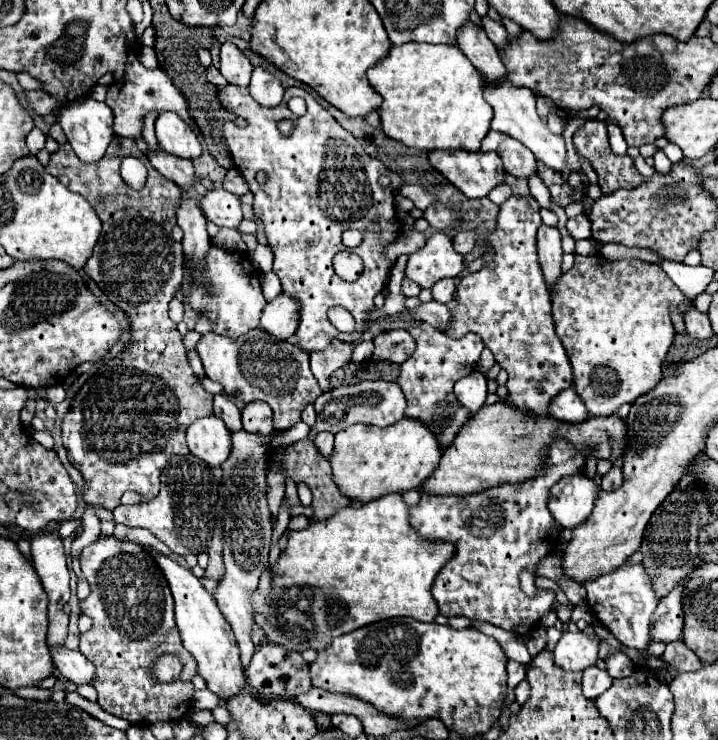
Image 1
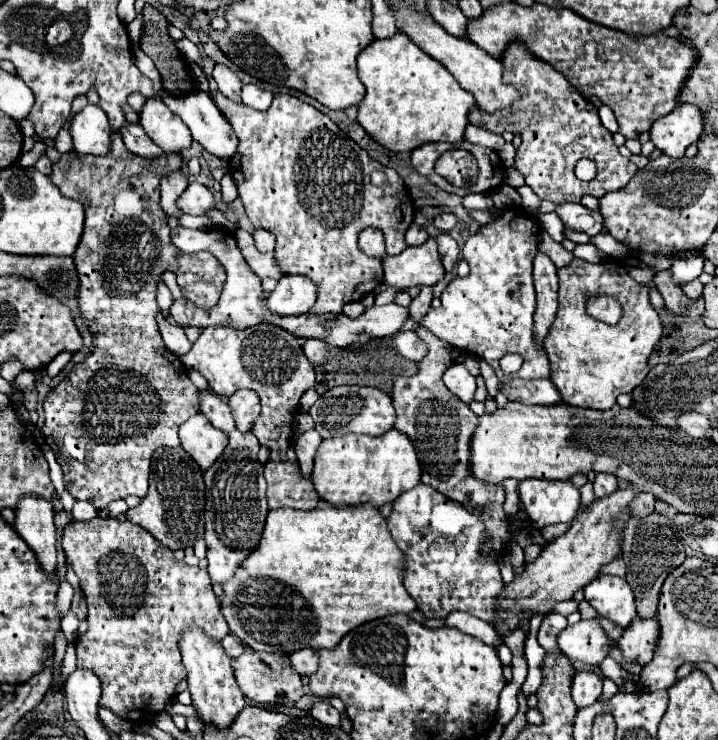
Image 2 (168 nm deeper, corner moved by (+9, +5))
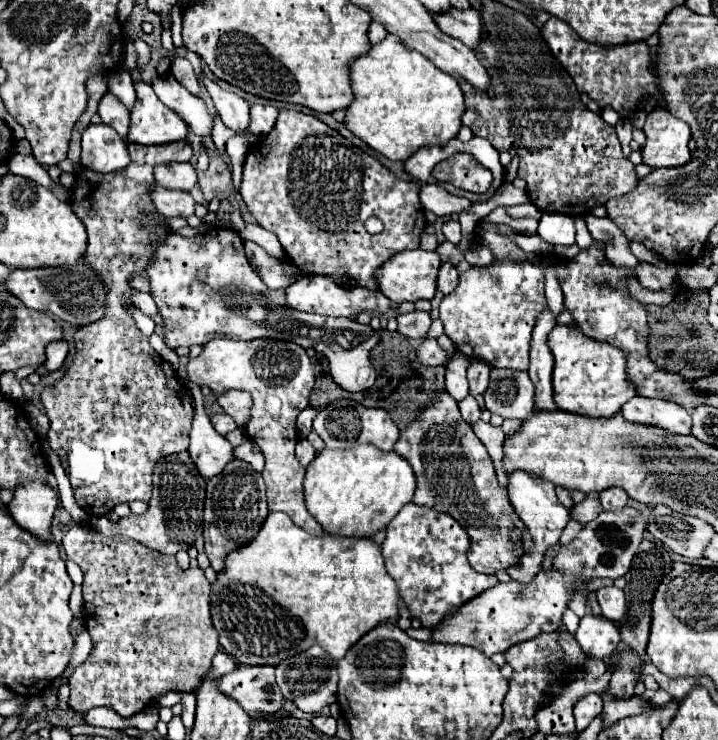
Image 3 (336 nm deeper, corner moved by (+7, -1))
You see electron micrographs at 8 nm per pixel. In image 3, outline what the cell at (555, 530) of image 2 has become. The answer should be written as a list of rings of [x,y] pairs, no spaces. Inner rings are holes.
[[[571,520],[565,528],[563,528],[563,532],[561,532],[561,538],[559,538],[559,544],[561,546],[567,546],[569,542],[573,542],[577,536],[579,536],[579,532],[585,528],[585,524],[579,524],[577,520]]]

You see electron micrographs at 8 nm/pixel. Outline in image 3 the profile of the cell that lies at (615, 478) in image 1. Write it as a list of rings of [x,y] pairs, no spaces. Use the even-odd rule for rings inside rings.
[[[609,488],[599,492],[599,500],[603,504],[603,510],[621,510],[627,504],[629,496],[621,488]]]

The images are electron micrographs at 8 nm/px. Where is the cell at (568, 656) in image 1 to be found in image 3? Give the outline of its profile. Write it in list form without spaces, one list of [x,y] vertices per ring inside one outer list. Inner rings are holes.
[[[587,614],[581,618],[575,638],[581,650],[589,658],[599,658],[599,660],[609,658],[621,642],[617,626],[611,620],[603,616],[593,616],[593,614]]]

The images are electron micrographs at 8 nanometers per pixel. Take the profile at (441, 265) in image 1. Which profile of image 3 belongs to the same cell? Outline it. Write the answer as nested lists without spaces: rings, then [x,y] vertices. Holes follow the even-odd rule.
[[[421,248],[417,250],[405,250],[401,254],[395,254],[393,258],[389,258],[389,262],[385,262],[385,266],[381,266],[381,270],[377,272],[377,284],[379,290],[393,302],[415,302],[419,298],[427,298],[431,300],[437,292],[437,272],[441,266],[441,258],[439,254],[433,252],[425,252]]]

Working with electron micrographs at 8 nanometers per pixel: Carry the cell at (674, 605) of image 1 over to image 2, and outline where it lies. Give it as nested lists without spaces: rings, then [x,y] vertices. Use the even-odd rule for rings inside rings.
[[[635,620],[623,632],[623,636],[615,642],[625,662],[647,666],[653,658],[653,648],[659,638],[657,620]]]

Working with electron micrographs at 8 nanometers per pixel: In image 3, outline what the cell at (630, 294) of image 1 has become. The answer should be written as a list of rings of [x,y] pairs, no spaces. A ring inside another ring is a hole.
[[[575,324],[557,326],[557,330],[549,334],[549,348],[555,356],[553,390],[559,410],[595,418],[609,418],[617,414],[629,398],[637,396],[635,384],[627,374],[627,352],[623,348],[617,350],[617,346],[613,344],[587,338]]]

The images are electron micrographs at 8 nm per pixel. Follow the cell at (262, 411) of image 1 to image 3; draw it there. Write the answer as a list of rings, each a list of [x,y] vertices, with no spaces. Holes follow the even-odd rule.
[[[233,390],[233,392],[225,392],[221,396],[217,396],[219,406],[235,420],[235,424],[239,428],[243,428],[249,422],[249,412],[251,412],[251,404],[253,398],[249,392],[241,392],[241,390]]]

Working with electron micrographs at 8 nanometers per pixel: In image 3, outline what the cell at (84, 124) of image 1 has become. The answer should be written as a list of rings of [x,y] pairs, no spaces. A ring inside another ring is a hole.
[[[89,124],[81,138],[81,164],[97,172],[117,172],[129,164],[127,142],[107,124]]]

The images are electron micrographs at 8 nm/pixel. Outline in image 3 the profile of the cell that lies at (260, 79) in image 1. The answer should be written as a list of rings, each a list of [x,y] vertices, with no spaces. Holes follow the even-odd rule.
[[[253,104],[251,106],[251,124],[249,132],[255,136],[263,136],[273,128],[273,122],[277,120],[277,108],[275,106],[263,106],[263,104]]]

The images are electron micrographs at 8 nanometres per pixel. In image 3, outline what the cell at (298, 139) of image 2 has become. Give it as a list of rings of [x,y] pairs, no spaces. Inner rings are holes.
[[[279,110],[273,130],[251,146],[243,164],[239,194],[257,224],[279,238],[291,264],[295,264],[303,274],[331,276],[341,286],[351,288],[361,286],[367,290],[379,290],[375,272],[397,252],[417,248],[419,236],[425,230],[425,214],[419,202],[419,186],[415,182],[393,176],[375,158],[353,146],[325,122],[297,110]],[[371,216],[383,222],[383,232],[369,234],[365,230],[365,220]]]

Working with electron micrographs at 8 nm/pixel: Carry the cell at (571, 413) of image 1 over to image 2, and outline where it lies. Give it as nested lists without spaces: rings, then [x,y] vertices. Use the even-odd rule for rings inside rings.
[[[509,380],[501,384],[501,392],[507,400],[523,402],[523,404],[559,404],[561,396],[551,380]]]

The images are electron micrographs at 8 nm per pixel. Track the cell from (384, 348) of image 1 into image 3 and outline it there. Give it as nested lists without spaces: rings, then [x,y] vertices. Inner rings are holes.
[[[425,338],[421,342],[421,346],[417,348],[417,360],[423,364],[423,366],[441,366],[445,362],[447,354],[439,348],[437,340],[433,338]]]

